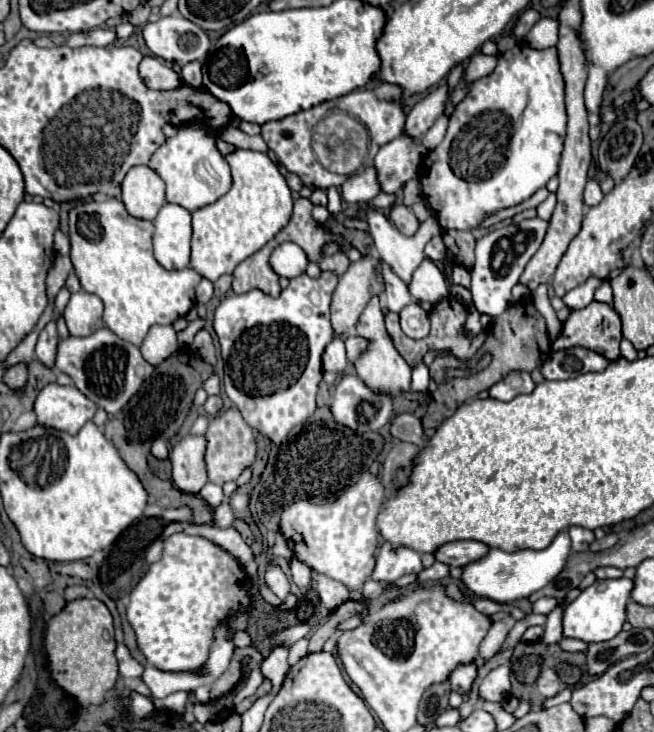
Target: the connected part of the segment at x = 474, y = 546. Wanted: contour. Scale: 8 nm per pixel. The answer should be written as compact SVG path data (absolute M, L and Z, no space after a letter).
M455 541L455 543L445 543L433 555L437 561L441 561L449 567L463 567L471 561L481 559L483 555L487 555L487 551L489 551L489 547L479 541Z

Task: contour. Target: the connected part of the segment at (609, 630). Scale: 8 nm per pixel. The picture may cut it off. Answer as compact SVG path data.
M621 577L621 579L595 581L591 587L583 589L581 595L565 609L563 635L581 639L585 643L613 639L625 623L625 605L631 595L631 587L633 587L633 581L627 577Z

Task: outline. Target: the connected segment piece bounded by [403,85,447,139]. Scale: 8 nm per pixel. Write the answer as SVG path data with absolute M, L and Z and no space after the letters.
M441 85L435 91L431 91L425 99L421 99L407 115L405 121L405 129L403 135L411 137L411 139L419 139L431 125L433 121L443 115L445 109L445 101L447 101L447 87Z

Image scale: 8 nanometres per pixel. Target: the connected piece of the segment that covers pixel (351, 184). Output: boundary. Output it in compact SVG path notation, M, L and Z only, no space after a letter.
M373 167L347 177L347 181L341 185L341 197L347 203L365 203L379 193L381 187L377 183L377 175Z

